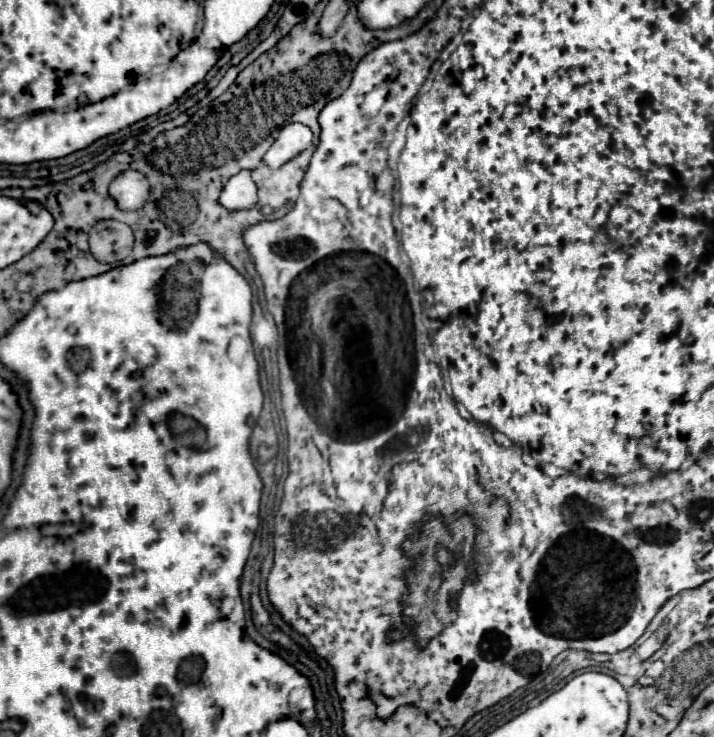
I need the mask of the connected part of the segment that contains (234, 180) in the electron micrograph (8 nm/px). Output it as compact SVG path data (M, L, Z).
M240 171L238 175L230 177L220 195L220 203L232 211L250 209L256 205L256 201L258 201L256 183L252 181L250 171Z

